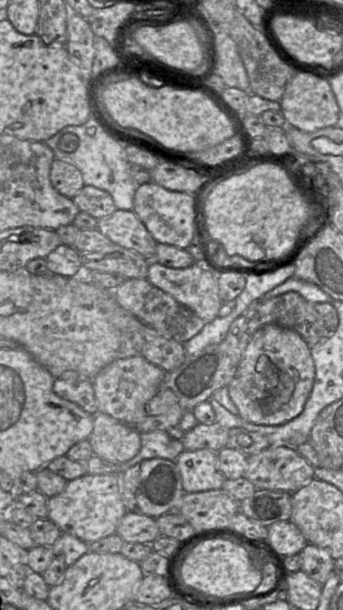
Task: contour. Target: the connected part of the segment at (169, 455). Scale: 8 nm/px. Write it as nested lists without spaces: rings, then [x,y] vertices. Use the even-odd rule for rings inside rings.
[[[157,430],[140,433],[141,448],[137,455],[122,465],[122,472],[127,471],[136,464],[152,458],[175,461],[184,451],[180,440],[171,437],[167,431]]]

